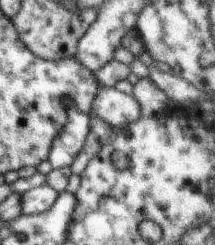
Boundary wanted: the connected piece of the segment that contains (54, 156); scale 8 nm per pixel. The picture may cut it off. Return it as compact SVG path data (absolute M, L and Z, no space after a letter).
M65 98L65 108L67 108L67 122L63 130L55 136L49 152L48 161L53 169L71 168L75 156L81 152L85 138L89 134L91 116L78 111L71 98Z

